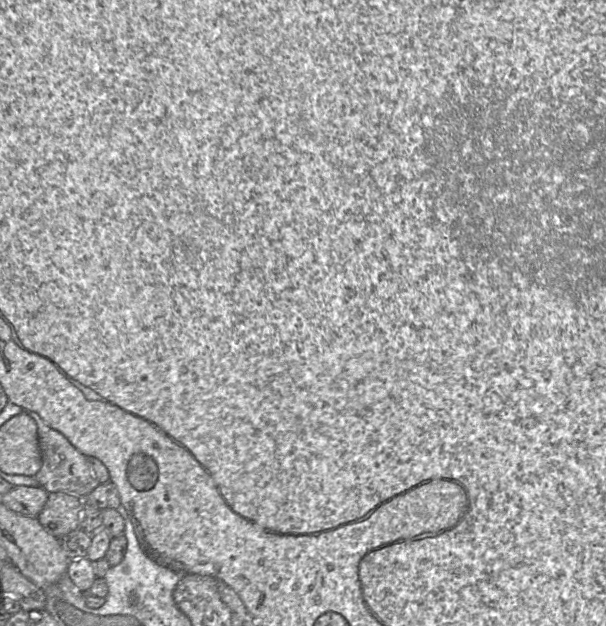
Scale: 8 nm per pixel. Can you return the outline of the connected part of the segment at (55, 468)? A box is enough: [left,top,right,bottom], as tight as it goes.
[23,410,100,496]

